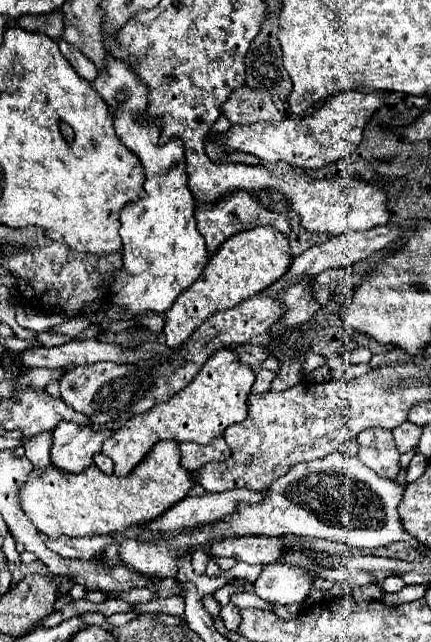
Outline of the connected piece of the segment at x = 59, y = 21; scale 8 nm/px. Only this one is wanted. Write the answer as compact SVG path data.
M57 9L47 15L25 15L17 21L17 27L31 33L43 33L57 41L63 35L63 13Z

